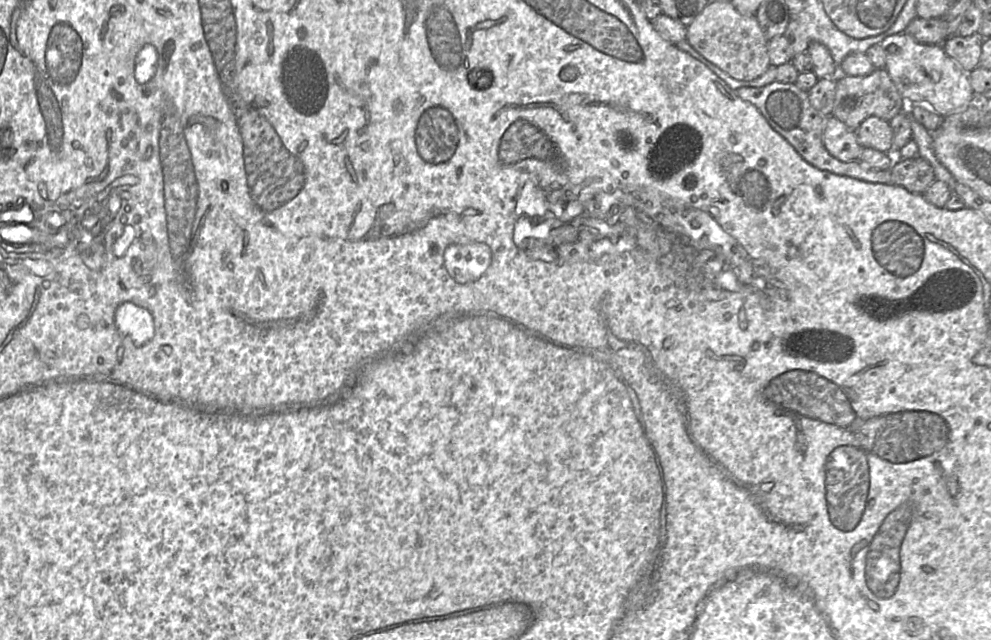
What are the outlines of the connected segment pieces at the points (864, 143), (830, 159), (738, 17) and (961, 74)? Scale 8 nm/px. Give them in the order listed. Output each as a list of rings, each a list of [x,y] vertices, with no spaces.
[[[877,116],[866,118],[856,130],[858,143],[862,147],[885,153],[893,152],[893,132],[890,123]]]
[[[774,81],[763,87],[741,87],[735,91],[742,100],[753,104],[769,125],[784,137],[805,161],[814,167],[871,183],[891,184],[890,170],[872,169],[860,161],[843,162],[826,150],[823,143],[823,133],[828,116],[816,110],[809,101],[808,93],[798,88],[795,83]]]
[[[709,1],[703,11],[687,26],[686,40],[704,58],[736,80],[757,79],[770,66],[768,40],[753,16],[740,14],[730,3]]]
[[[902,32],[886,37],[880,46],[885,54],[885,70],[908,105],[925,104],[943,118],[970,106],[974,91],[968,73],[945,53],[942,45],[920,43]]]

